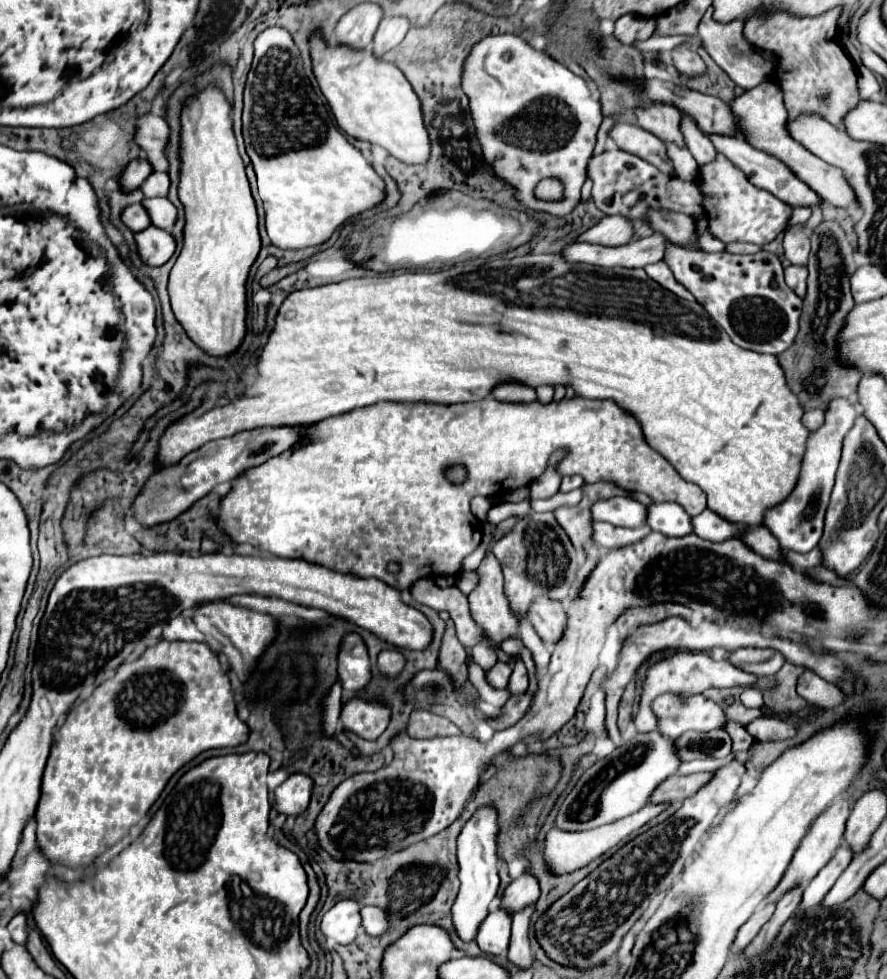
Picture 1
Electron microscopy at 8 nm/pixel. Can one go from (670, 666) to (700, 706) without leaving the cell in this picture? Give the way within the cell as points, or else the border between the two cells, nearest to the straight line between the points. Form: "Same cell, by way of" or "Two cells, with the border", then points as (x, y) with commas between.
Two cells, with the border (658, 730), (659, 718), (652, 710), (653, 701), (657, 697), (664, 694), (673, 694), (682, 698), (682, 700), (687, 700), (694, 694), (703, 694)

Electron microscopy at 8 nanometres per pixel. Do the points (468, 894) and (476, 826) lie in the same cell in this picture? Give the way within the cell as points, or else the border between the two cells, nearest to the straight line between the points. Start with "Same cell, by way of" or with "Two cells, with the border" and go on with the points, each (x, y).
Same cell, by way of (465, 860)

